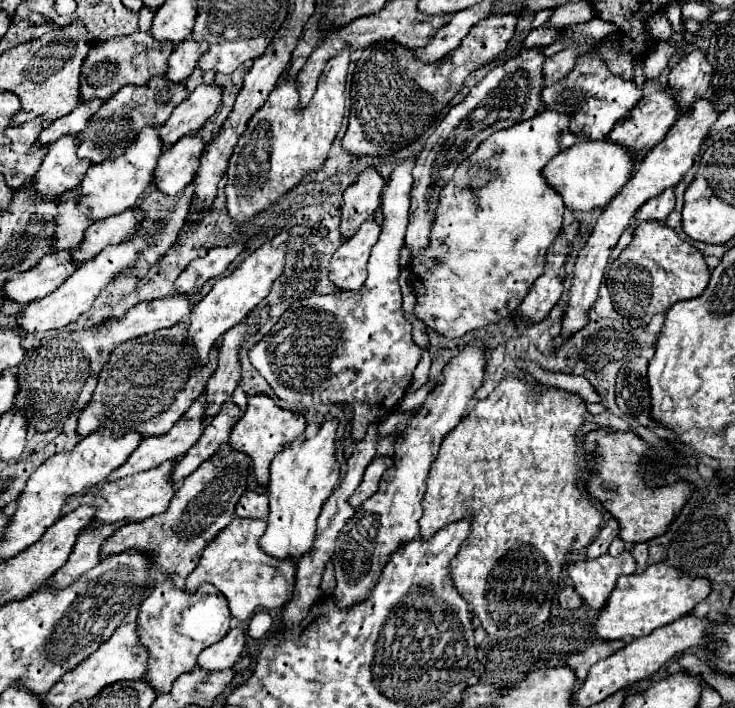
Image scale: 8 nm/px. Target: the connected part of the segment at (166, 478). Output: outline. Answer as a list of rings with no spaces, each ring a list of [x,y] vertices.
[[[165,461],[161,463],[157,469],[149,469],[149,471],[143,471],[143,473],[135,473],[135,475],[127,475],[123,479],[117,479],[117,481],[101,481],[99,485],[91,487],[91,491],[95,489],[97,497],[101,499],[89,499],[87,495],[89,493],[81,493],[81,495],[73,495],[65,501],[65,507],[79,507],[83,503],[87,505],[95,505],[97,507],[97,515],[91,523],[91,527],[97,527],[97,525],[103,525],[103,523],[117,523],[117,521],[143,521],[151,515],[157,515],[157,513],[163,513],[167,507],[169,507],[169,501],[173,499],[175,495],[175,483],[173,483],[173,469],[175,469],[177,461]]]

